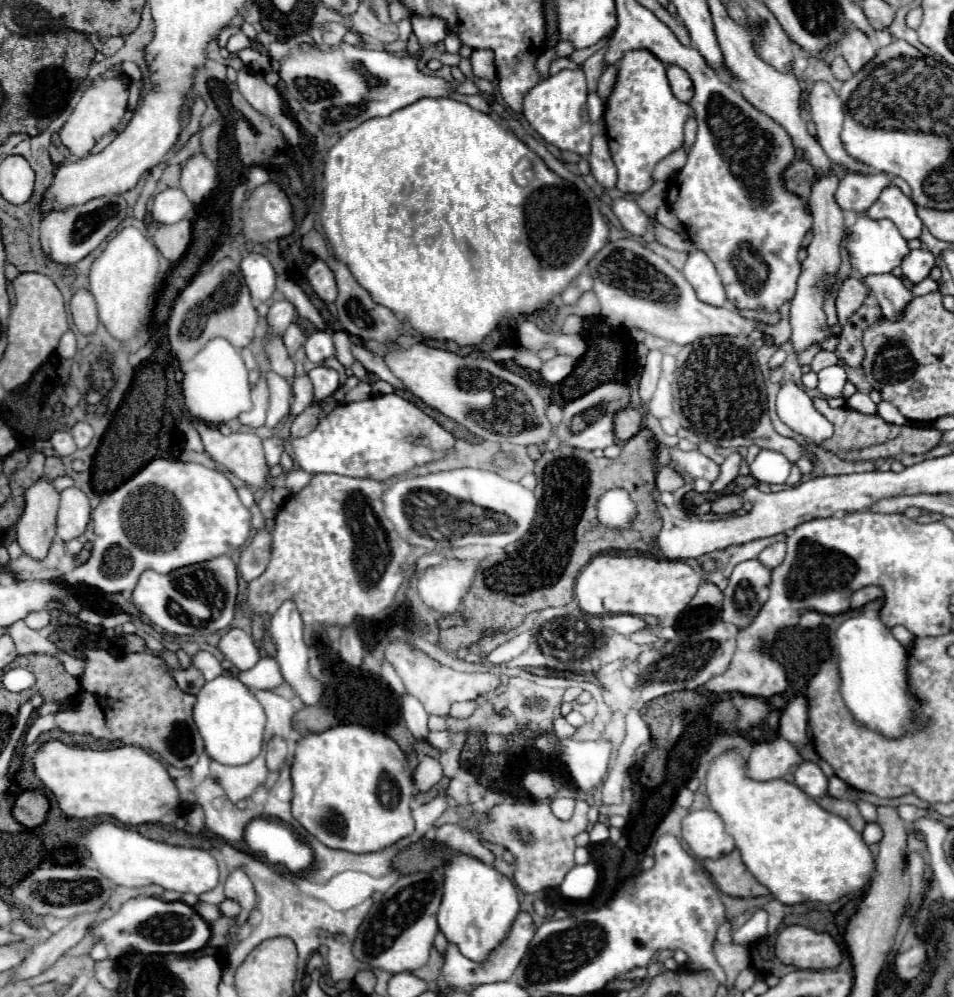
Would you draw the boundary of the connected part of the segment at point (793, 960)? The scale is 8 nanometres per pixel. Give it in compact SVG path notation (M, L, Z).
M785 926L777 934L775 954L783 964L789 964L789 966L795 966L795 968L807 968L807 970L837 968L841 964L841 958L843 958L837 942L829 934L819 934L819 932L805 928L805 926Z

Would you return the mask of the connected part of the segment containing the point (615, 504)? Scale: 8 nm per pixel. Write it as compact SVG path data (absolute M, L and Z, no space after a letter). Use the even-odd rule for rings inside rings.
M617 488L601 496L597 510L599 510L599 524L607 528L629 528L635 518L637 506L625 490Z

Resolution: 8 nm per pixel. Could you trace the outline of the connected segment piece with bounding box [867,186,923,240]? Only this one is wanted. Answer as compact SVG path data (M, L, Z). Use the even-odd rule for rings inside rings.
M887 186L877 202L867 210L871 220L889 218L901 232L905 240L919 238L923 222L917 216L917 208L909 196L905 196L897 186Z

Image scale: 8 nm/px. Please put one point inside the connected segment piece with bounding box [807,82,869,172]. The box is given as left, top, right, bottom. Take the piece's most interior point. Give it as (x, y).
(825, 108)

